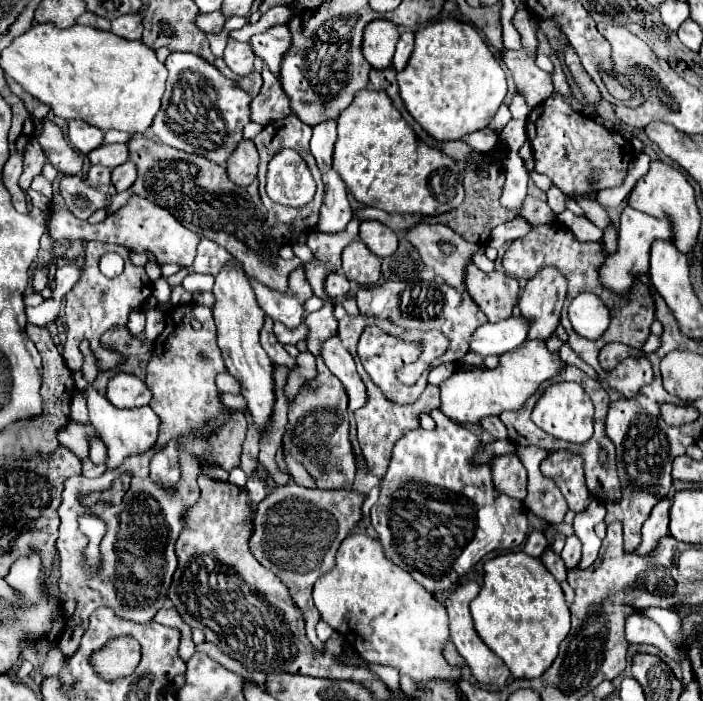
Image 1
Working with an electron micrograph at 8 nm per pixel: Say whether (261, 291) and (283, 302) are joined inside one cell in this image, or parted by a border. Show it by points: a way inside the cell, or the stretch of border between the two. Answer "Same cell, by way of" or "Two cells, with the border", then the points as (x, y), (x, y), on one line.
Same cell, by way of (273, 296)

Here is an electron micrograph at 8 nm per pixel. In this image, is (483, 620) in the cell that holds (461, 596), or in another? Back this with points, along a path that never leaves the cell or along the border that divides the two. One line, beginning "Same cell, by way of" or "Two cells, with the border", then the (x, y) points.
Two cells, with the border (481, 587), (479, 595), (470, 603), (474, 629), (480, 636), (480, 639), (490, 648), (490, 651), (493, 651), (500, 657), (504, 665), (509, 669)

